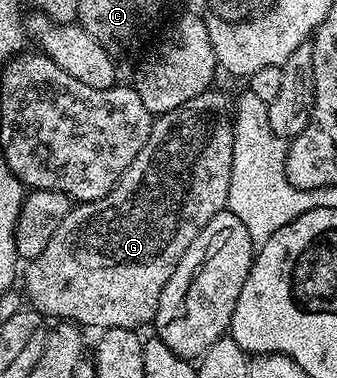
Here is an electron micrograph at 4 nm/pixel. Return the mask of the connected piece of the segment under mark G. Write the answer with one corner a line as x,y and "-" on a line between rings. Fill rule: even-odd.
209,90
198,94
198,98
190,98
190,102
186,102
186,106
178,106
178,110
170,110
166,114
155,117
152,133
146,142
146,146
142,146
138,158
134,158
134,162
126,169
124,177
113,186
110,194
106,194
97,200
77,203
72,212
66,214
62,226
58,226
58,230
54,230
54,238
50,238
50,242
46,242
46,250
42,250
42,254
38,254
38,258
27,261
25,268
28,269
25,272
23,269
22,272
22,284
24,280
22,292
27,303
41,316
45,318
57,316
55,318
57,321
71,322
79,324
85,329
96,328
95,330
106,328
140,330
143,329
143,324
151,325
155,321
158,302
162,298
162,290
166,290
166,282
170,282
170,274
174,274
178,262
182,262
182,254
186,254
190,242
194,242
194,238
198,238
200,231
216,215
225,211
228,207
230,174
232,173
232,163
234,162
234,104
230,96
228,100
226,93
216,91

